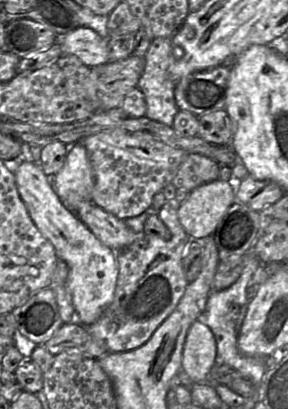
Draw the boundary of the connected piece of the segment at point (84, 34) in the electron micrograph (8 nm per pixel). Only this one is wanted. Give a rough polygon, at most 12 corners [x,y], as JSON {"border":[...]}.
{"border":[[78,26],[58,37],[63,54],[108,63],[108,38]]}

